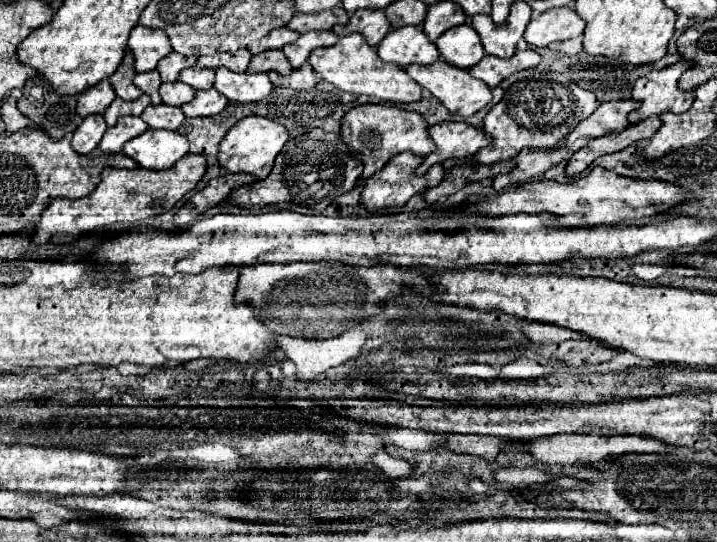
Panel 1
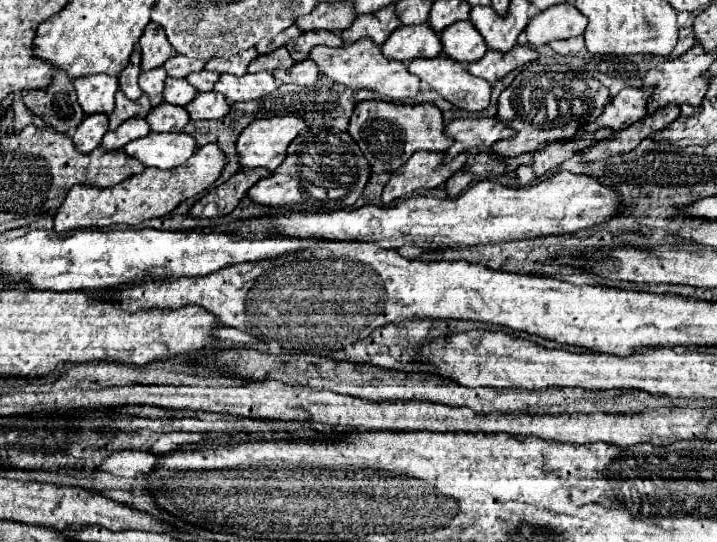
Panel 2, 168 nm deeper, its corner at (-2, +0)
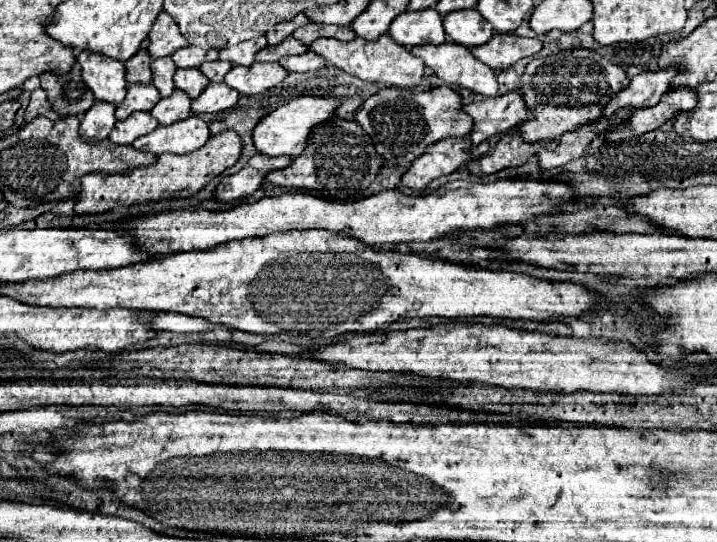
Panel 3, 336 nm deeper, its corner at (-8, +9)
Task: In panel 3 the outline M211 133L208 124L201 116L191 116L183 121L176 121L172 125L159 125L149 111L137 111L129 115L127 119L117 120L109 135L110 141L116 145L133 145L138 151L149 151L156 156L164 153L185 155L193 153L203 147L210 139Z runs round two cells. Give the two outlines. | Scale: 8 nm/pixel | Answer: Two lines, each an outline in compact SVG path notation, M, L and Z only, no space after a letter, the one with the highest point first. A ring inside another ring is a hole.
M137 111L127 119L117 120L109 135L116 145L132 145L136 139L155 131L159 123L149 111Z
M191 116L172 125L159 125L155 131L132 143L138 151L149 151L156 156L164 153L185 155L203 147L210 139L208 124L201 116Z

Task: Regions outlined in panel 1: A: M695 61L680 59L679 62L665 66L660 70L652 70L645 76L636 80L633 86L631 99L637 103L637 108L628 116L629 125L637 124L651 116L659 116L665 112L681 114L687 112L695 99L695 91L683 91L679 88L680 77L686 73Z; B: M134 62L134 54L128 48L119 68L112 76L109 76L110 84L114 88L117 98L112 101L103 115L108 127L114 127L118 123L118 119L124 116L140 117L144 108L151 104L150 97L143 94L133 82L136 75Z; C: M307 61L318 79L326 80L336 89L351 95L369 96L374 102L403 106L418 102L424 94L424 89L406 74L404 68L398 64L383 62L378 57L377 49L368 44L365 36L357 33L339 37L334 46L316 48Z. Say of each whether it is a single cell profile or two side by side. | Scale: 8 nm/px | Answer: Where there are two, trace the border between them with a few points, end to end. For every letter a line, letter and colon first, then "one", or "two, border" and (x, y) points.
A: one
B: two, border (142, 92), (136, 99), (117, 98)
C: one

